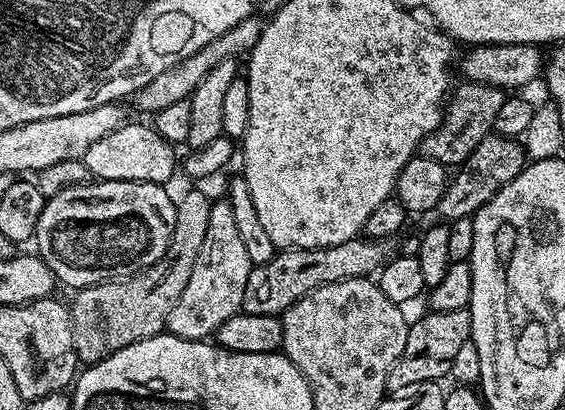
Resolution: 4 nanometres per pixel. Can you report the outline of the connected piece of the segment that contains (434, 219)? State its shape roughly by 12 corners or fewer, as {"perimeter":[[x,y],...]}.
{"perimeter":[[485,137],[449,178],[429,227],[473,217],[520,175],[521,140]]}

